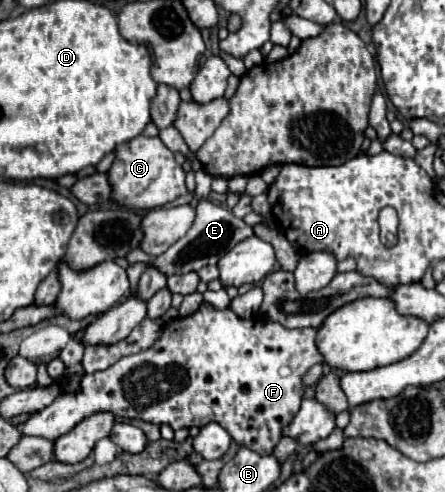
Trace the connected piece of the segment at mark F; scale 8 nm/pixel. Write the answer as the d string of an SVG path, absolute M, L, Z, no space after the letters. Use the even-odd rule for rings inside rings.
M202 304L196 314L168 322L160 340L152 348L124 356L108 370L84 374L80 394L58 396L54 404L32 414L24 422L22 432L24 436L40 436L54 442L72 430L82 418L100 410L108 410L122 418L136 418L158 426L170 424L174 430L190 426L202 428L208 422L218 422L222 428L226 428L226 432L230 432L230 438L238 446L254 448L254 452L262 452L262 456L266 456L266 452L274 452L282 426L290 424L300 408L306 390L302 376L310 370L310 366L318 362L322 362L322 354L316 348L316 328L288 330L262 318L242 320L230 308L216 310L210 304ZM192 404L204 404L210 410L210 416L192 416Z

